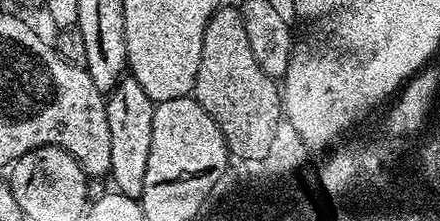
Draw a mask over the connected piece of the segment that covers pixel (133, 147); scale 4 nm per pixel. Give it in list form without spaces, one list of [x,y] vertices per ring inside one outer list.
[[[129,75],[109,90],[106,97],[108,131],[112,131],[112,163],[109,180],[113,188],[129,197],[141,198],[144,191],[144,171],[148,171],[148,151],[152,151],[152,115],[155,102],[144,95],[144,87]]]

